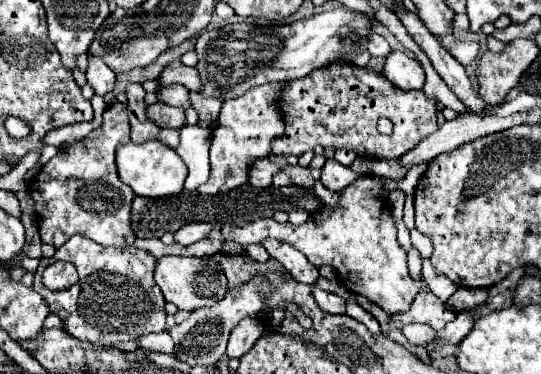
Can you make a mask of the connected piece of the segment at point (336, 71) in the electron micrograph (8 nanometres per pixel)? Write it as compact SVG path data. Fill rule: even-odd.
M334 61L328 67L320 67L306 75L304 79L294 79L284 83L280 89L278 97L280 111L284 115L284 125L286 131L282 137L274 139L272 143L272 153L274 155L296 155L300 157L306 151L312 151L316 145L322 147L350 147L358 153L358 157L368 157L368 159L396 159L410 149L414 149L424 137L434 133L438 129L436 123L436 103L428 99L422 91L400 91L394 87L384 75L364 69L364 67L354 67L348 61ZM380 117L388 117L394 123L394 133L390 137L380 135L376 129L376 123Z

